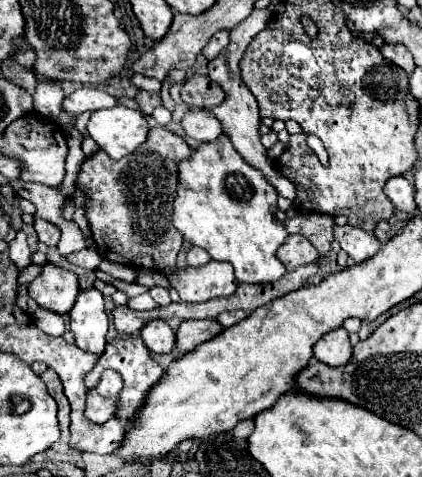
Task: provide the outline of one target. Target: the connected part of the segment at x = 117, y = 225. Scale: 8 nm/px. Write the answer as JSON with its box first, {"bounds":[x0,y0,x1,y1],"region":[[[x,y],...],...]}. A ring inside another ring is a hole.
{"bounds":[77,127,191,271],"region":[[[151,127],[145,145],[137,147],[133,155],[115,161],[105,151],[97,151],[83,161],[77,185],[85,187],[91,197],[87,219],[95,249],[101,257],[129,267],[149,267],[157,271],[175,267],[175,257],[183,243],[181,233],[171,227],[177,161],[189,157],[189,153],[191,147],[183,137],[165,127]],[[143,257],[151,257],[155,265],[133,265]]]}

